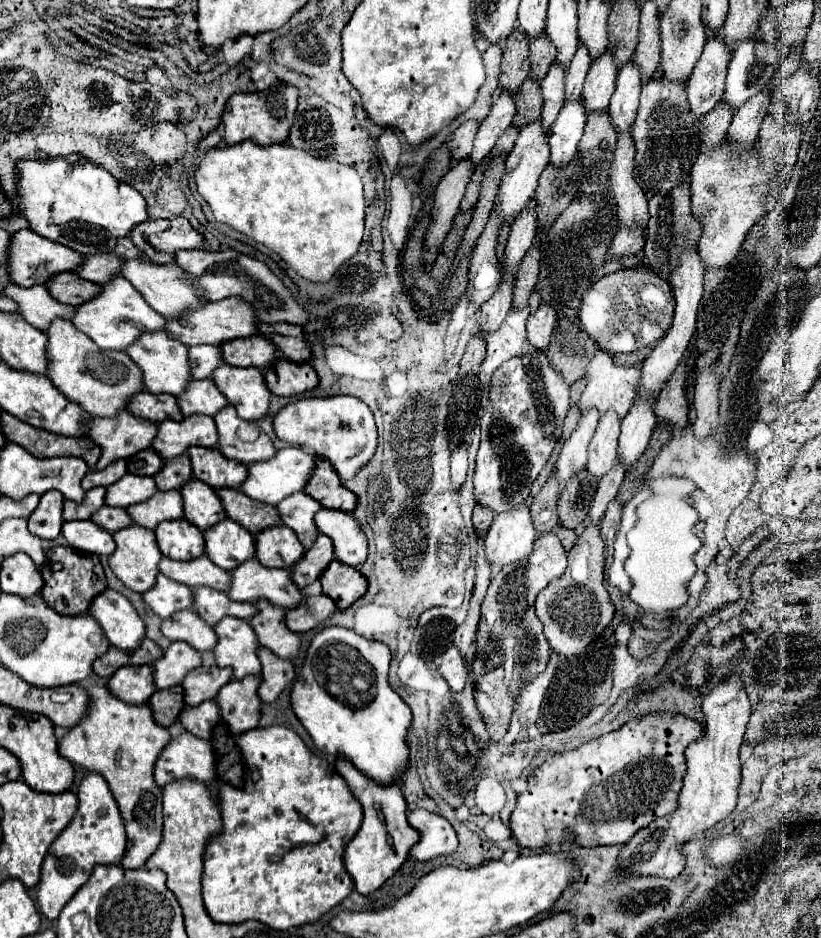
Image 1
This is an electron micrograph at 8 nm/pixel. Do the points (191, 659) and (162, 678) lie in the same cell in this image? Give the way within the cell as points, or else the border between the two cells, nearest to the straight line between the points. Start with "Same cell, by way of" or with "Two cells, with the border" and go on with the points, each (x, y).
Same cell, by way of (174, 669)

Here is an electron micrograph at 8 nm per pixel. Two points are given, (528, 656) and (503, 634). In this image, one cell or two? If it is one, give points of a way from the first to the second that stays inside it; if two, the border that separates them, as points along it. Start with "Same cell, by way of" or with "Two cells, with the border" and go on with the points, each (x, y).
Same cell, by way of (520, 635)

